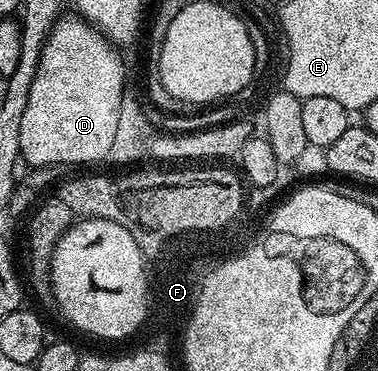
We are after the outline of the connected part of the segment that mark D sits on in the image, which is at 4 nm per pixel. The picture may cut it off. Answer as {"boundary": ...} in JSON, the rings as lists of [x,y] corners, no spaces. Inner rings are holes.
{"boundary":[[[67,16],[59,17],[53,28],[50,30],[50,35],[46,38],[44,48],[40,52],[40,64],[36,68],[36,76],[32,80],[32,92],[28,92],[28,105],[24,108],[24,116],[20,116],[20,148],[18,153],[23,163],[27,167],[33,168],[36,166],[64,166],[73,168],[81,162],[98,162],[106,153],[108,155],[115,149],[114,141],[116,140],[117,120],[120,119],[124,97],[122,97],[122,89],[126,86],[126,70],[122,67],[122,58],[119,51],[116,49],[113,42],[106,37],[105,34],[91,26],[85,18],[81,16],[73,16],[74,18],[66,18]]]}

